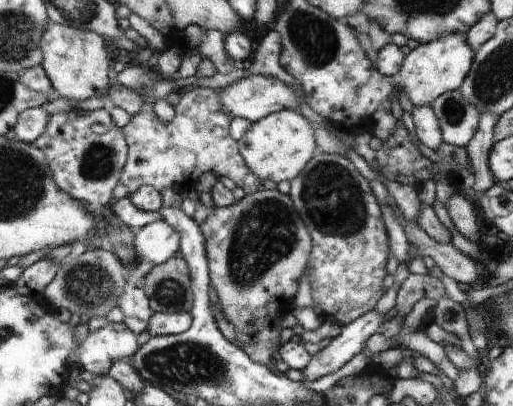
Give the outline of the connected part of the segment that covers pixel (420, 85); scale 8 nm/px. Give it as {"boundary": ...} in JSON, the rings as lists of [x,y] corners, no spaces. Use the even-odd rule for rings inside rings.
{"boundary":[[[444,34],[433,42],[423,43],[407,55],[397,76],[399,89],[405,91],[415,106],[430,106],[441,95],[460,89],[474,66],[474,55],[466,39],[456,34]]]}

